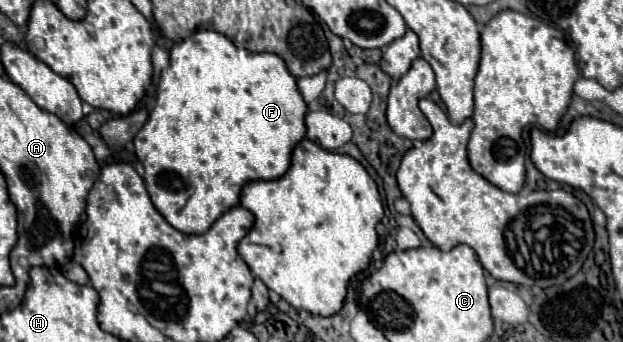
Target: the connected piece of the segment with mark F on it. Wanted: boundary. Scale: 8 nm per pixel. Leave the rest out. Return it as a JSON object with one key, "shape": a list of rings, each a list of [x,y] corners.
{"shape":[[[197,30],[193,36],[189,36],[187,40],[175,44],[171,48],[171,62],[169,66],[161,72],[159,78],[159,94],[157,94],[157,102],[153,112],[149,114],[149,120],[145,122],[145,126],[135,134],[135,154],[141,160],[143,168],[145,168],[145,184],[149,190],[149,196],[155,204],[155,208],[163,214],[163,218],[177,228],[183,234],[203,234],[211,228],[211,224],[223,216],[229,208],[239,204],[239,192],[247,182],[253,180],[275,180],[281,178],[289,166],[291,166],[291,154],[293,148],[305,138],[307,128],[305,128],[305,114],[307,114],[307,104],[297,88],[297,78],[291,76],[291,72],[287,70],[287,64],[281,56],[275,54],[257,54],[257,52],[249,52],[249,50],[241,50],[237,48],[227,36],[215,32],[215,30]]]}

